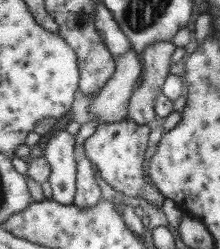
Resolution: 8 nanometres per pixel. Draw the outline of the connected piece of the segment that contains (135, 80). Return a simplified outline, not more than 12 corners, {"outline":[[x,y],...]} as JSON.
{"outline":[[142,53],[116,57],[114,75],[90,112],[108,123],[129,117],[130,100],[143,79]]}

